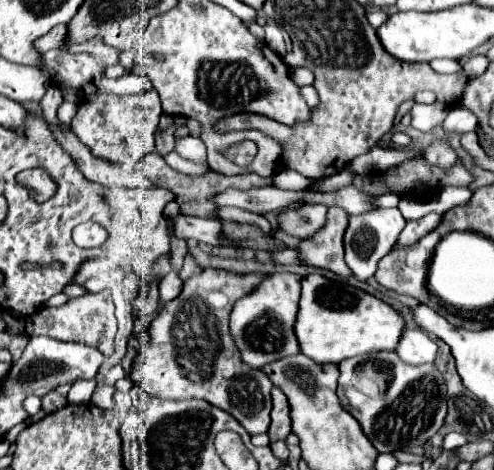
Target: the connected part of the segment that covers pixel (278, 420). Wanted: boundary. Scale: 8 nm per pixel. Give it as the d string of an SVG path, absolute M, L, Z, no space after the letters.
M273 387L273 411L271 411L271 425L269 425L269 439L271 443L285 439L291 433L291 417L289 417L289 403L281 389Z

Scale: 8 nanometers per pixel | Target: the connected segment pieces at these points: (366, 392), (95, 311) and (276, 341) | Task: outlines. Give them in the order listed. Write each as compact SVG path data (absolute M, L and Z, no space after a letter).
M393 351L357 355L341 361L337 395L379 453L421 447L439 431L447 415L447 387L435 365L407 365Z
M99 291L99 293L85 293L77 299L69 299L61 307L53 309L43 309L39 313L33 313L27 317L27 335L45 335L51 339L59 341L75 341L75 343L87 343L95 349L99 349L109 361L109 355L114 353L115 331L117 331L117 321L113 315L113 301L109 291Z
M279 271L279 273L267 273L251 293L247 293L237 301L229 319L229 333L245 365L261 369L267 363L299 353L297 339L293 339L293 321L297 315L299 293L301 293L301 275L291 271Z

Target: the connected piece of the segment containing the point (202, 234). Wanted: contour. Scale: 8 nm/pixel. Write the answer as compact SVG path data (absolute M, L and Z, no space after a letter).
M179 213L171 217L171 223L173 223L173 237L177 239L195 239L207 245L219 245L221 225L217 221Z

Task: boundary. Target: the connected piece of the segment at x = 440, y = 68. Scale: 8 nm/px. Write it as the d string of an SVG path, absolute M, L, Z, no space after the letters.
M437 59L431 63L431 67L437 71L437 73L457 73L461 67L459 61L453 61L453 59Z

